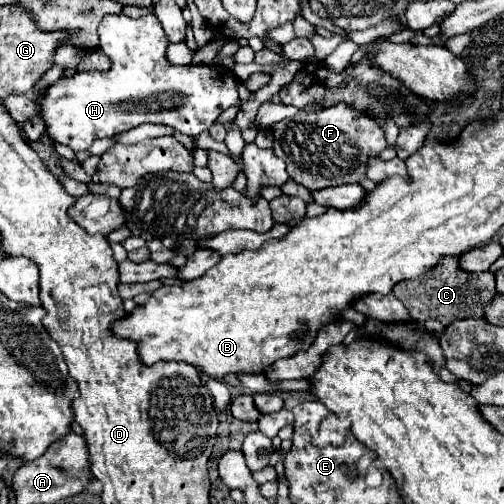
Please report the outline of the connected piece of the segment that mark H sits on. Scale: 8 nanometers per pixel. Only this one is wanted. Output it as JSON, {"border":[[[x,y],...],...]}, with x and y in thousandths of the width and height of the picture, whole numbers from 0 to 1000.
{"border":[[[216,28],[196,48],[198,97],[224,119],[216,143],[149,143],[145,151],[121,151],[113,163],[97,167],[81,190],[69,194],[77,230],[89,242],[89,266],[101,282],[129,286],[145,302],[173,298],[188,274],[216,274],[288,242],[339,250],[371,270],[395,270],[407,262],[431,230],[454,210],[470,206],[470,159],[462,143],[442,131],[347,131],[327,115],[327,95],[335,79],[327,75],[312,36],[304,28],[280,36],[256,36],[244,28]]]}

